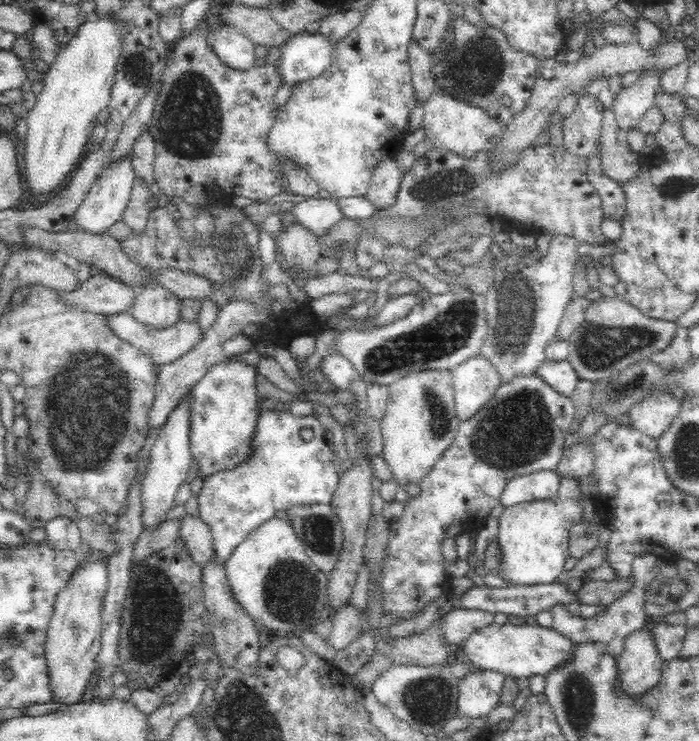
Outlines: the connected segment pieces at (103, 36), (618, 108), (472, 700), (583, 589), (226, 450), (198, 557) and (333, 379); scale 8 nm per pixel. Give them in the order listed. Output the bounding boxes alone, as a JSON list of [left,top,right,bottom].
[[24,18,123,196],[612,70,660,134],[457,669,506,721],[574,579,632,605],[190,357,262,477],[177,511,215,568],[318,353,360,390]]

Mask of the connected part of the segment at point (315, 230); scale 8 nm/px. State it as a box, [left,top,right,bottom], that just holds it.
[289,197,344,238]

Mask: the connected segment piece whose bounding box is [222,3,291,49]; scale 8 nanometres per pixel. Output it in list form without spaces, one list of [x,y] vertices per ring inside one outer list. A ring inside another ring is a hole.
[[[226,3],[224,6],[223,20],[240,31],[254,47],[264,46],[266,49],[281,46],[285,44],[291,34],[283,30],[278,23],[268,14],[264,7],[251,7],[242,4]]]

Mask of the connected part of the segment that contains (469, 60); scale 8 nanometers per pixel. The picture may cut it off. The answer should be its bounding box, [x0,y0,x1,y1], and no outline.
[430,15,538,127]

